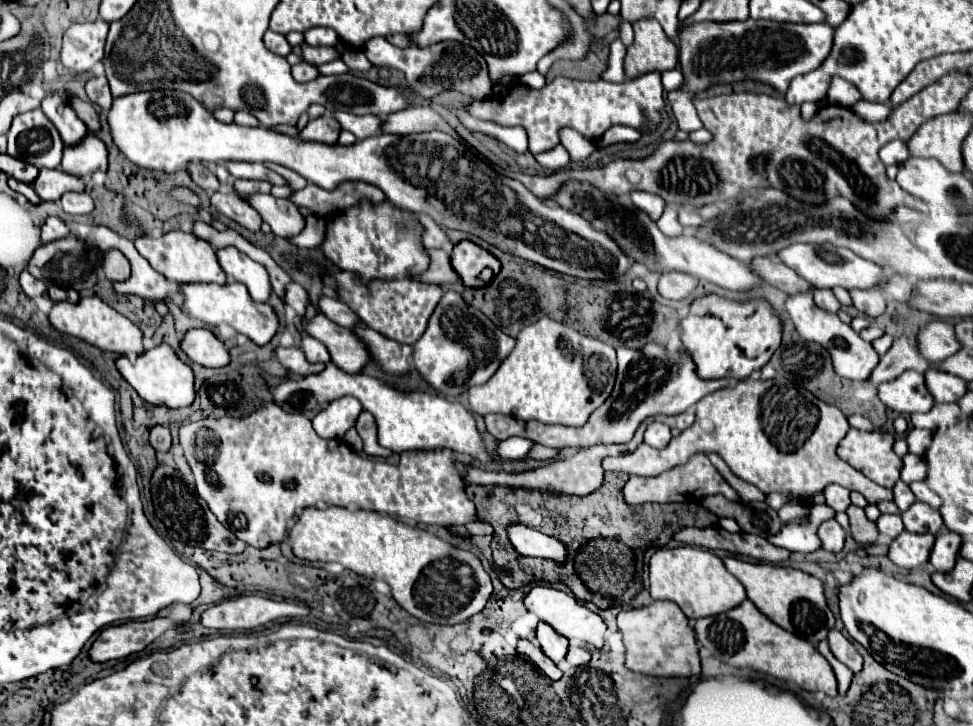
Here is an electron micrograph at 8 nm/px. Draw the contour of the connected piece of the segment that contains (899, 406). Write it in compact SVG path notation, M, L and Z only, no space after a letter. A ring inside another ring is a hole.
M918 371L902 373L898 379L878 387L880 401L898 413L926 413L934 405L934 397Z

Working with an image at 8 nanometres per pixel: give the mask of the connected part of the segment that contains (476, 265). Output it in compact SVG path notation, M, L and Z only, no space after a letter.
M460 241L452 251L452 267L466 287L484 287L500 271L500 261L472 241Z

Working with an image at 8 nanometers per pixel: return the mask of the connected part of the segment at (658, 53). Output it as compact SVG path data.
M656 19L632 23L634 43L626 49L624 73L628 79L648 71L668 71L676 67L676 45L666 37Z

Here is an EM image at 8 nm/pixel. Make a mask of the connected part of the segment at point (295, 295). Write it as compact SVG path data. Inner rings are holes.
M290 283L284 291L284 303L290 305L300 317L306 311L306 301L308 301L308 293L304 291L304 287L300 287L298 283Z

